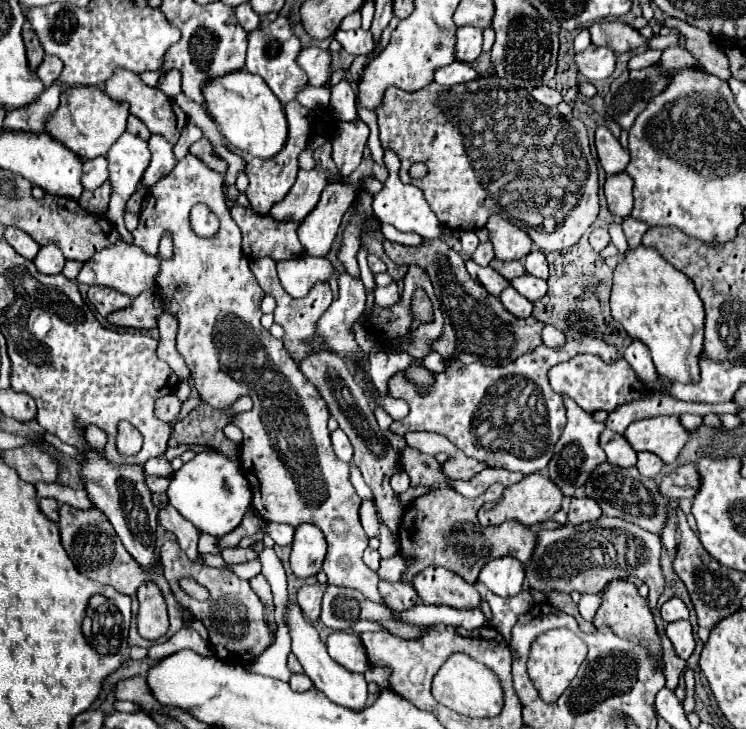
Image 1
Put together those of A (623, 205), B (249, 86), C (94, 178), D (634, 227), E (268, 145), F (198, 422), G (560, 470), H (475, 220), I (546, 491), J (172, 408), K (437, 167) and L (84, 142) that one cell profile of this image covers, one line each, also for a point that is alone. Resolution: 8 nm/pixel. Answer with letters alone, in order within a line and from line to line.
A
B E
C
D
F
G
H K
I
J
L

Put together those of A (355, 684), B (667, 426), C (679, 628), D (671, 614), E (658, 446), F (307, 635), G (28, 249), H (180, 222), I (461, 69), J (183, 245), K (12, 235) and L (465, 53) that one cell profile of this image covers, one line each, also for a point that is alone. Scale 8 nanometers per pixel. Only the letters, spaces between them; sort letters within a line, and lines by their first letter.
A F
B E
C
D
G K
H J
I
L

